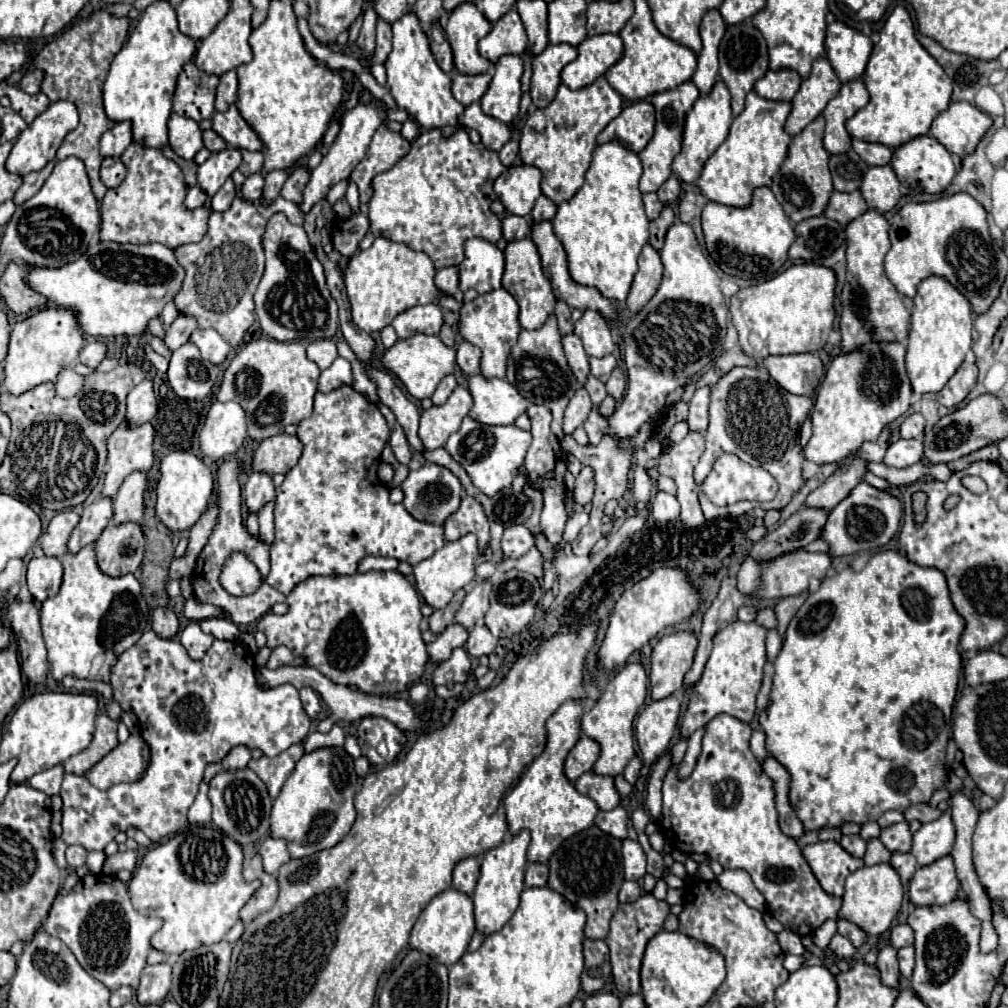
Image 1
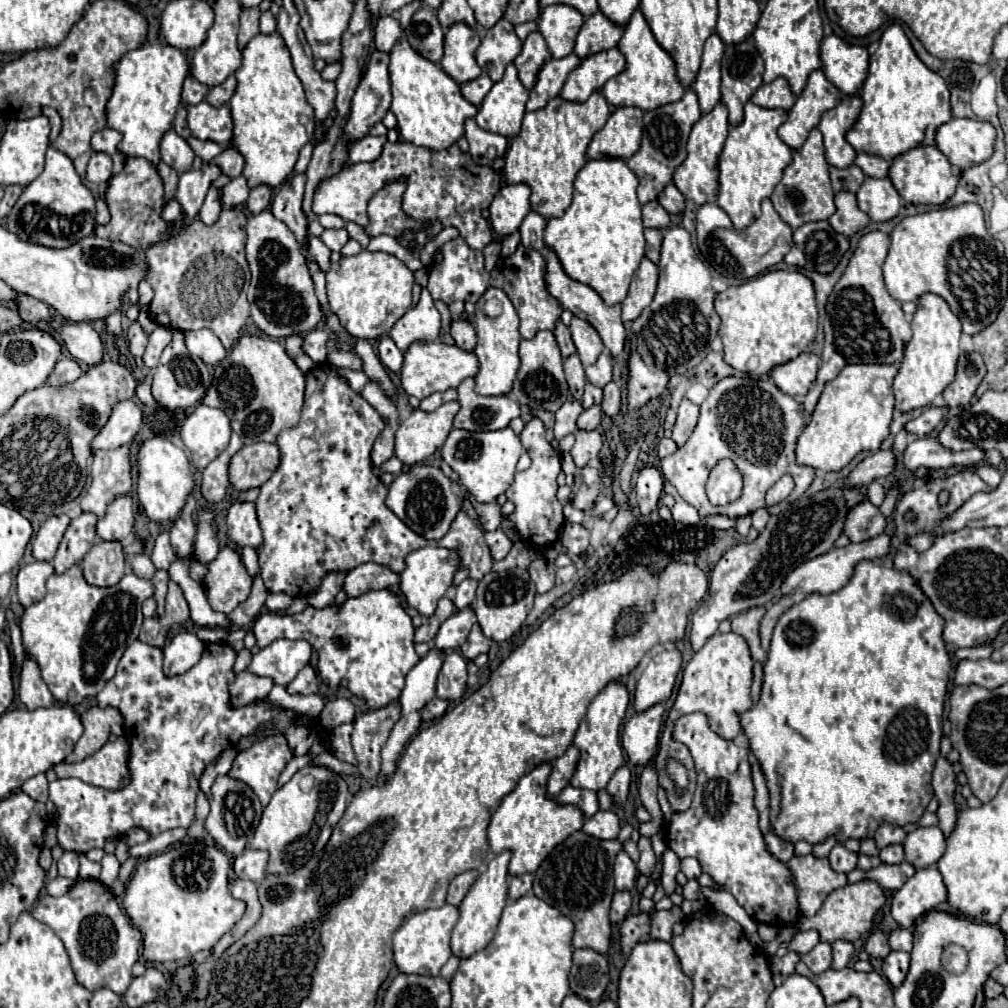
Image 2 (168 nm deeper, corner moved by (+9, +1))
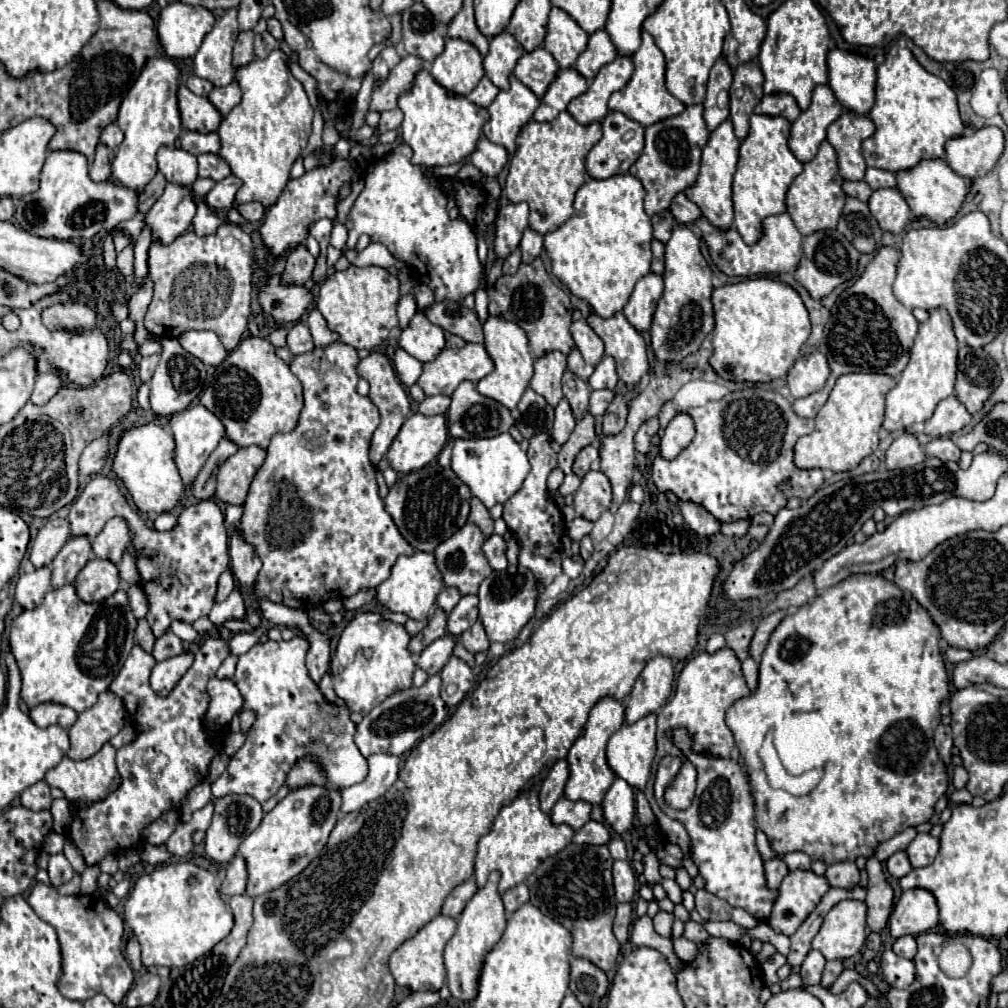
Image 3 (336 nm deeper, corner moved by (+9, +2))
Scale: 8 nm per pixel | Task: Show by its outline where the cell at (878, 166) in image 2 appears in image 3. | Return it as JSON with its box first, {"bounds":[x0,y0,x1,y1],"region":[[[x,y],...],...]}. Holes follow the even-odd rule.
{"bounds":[864,168,896,190],"region":[[[866,168],[864,180],[868,182],[868,186],[872,190],[878,190],[878,188],[894,188],[896,186],[894,174],[888,172],[888,170],[880,170],[880,168]]]}

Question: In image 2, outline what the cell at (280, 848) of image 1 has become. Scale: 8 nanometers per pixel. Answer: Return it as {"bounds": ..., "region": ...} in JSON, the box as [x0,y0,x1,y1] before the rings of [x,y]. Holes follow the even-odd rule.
{"bounds":[234,849,268,883],"region":[[[246,849],[242,855],[238,855],[234,859],[234,873],[236,879],[248,879],[254,883],[260,883],[266,875],[264,875],[264,867],[268,863],[268,853],[266,851],[252,851]]]}

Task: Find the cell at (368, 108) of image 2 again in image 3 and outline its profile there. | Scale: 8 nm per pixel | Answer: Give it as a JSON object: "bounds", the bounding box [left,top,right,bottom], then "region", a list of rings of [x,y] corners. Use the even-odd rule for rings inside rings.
{"bounds":[370,56,422,112],"region":[[[404,56],[386,78],[374,80],[372,100],[370,100],[370,112],[386,112],[390,108],[396,108],[396,100],[400,94],[404,94],[416,76],[416,72],[422,68],[422,60],[416,56]]]}

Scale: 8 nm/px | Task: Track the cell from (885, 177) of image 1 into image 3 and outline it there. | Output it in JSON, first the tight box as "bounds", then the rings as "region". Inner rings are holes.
{"bounds":[868,188,910,234],"region":[[[896,188],[874,190],[868,200],[868,208],[872,210],[878,226],[892,234],[900,234],[910,222],[910,208]]]}

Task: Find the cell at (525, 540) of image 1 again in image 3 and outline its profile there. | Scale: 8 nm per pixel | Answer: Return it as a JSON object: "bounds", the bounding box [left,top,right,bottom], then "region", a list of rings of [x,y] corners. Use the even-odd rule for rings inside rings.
{"bounds":[482,534,508,570],"region":[[[492,534],[490,538],[486,538],[486,542],[482,546],[482,552],[484,552],[486,560],[490,562],[490,566],[494,570],[504,570],[508,566],[508,560],[506,560],[506,542],[504,542],[502,536]]]}

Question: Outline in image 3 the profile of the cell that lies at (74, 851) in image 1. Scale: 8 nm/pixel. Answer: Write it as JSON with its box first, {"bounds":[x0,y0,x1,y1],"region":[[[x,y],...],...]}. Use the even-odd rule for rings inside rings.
{"bounds":[48,854,74,886],"region":[[[54,854],[48,862],[48,874],[50,874],[52,884],[60,886],[74,876],[74,870],[72,870],[72,866],[64,854]]]}

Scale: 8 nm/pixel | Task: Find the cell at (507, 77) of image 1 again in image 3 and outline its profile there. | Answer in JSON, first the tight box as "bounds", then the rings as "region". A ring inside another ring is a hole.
{"bounds":[484,76,540,154],"region":[[[510,76],[510,88],[500,90],[494,102],[488,106],[490,120],[484,124],[484,136],[504,146],[510,154],[516,150],[516,136],[520,128],[532,120],[532,114],[536,106],[540,104],[540,98],[532,94],[518,78]]]}

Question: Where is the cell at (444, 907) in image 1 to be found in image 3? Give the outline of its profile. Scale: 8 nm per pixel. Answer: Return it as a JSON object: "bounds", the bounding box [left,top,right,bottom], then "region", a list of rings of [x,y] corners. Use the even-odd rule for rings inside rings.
{"bounds":[390,914,456,992],"region":[[[438,914],[428,924],[424,924],[412,938],[404,940],[390,956],[390,972],[398,986],[404,986],[412,992],[424,992],[424,990],[440,990],[446,982],[446,968],[442,960],[442,952],[446,942],[456,932],[456,920],[448,918],[444,914]]]}

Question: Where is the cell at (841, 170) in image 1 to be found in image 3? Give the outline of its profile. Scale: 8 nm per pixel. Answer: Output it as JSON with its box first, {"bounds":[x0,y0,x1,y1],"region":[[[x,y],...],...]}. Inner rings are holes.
{"bounds":[842,180,872,202],"region":[[[846,180],[846,182],[842,182],[842,190],[848,196],[854,196],[854,198],[858,198],[862,202],[866,202],[870,198],[870,194],[872,194],[872,188],[864,180],[860,180],[860,182],[848,182]]]}

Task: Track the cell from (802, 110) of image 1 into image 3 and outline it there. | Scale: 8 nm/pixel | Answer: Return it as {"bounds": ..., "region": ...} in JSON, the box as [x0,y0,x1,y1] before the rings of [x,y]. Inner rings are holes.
{"bounds":[788,84,842,162],"region":[[[820,84],[812,92],[812,102],[790,128],[788,146],[800,162],[808,162],[818,152],[820,142],[826,138],[826,128],[842,114],[842,104],[836,100],[828,84]]]}

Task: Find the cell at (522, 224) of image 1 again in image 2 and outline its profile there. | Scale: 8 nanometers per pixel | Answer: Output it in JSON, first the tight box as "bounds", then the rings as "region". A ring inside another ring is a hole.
{"bounds":[502,233,520,257],"region":[[[514,233],[514,235],[508,235],[502,239],[502,255],[508,257],[508,255],[514,255],[516,247],[520,245],[520,235]]]}

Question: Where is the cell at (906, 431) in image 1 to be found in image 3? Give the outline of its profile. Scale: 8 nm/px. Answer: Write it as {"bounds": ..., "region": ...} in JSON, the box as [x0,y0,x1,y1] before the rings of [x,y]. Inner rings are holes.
{"bounds":[924,396,970,438],"region":[[[950,396],[946,400],[942,400],[932,418],[924,422],[924,434],[938,438],[938,436],[946,436],[952,432],[958,432],[960,428],[964,428],[970,422],[970,412],[966,412],[964,404],[958,402],[956,396]]]}

